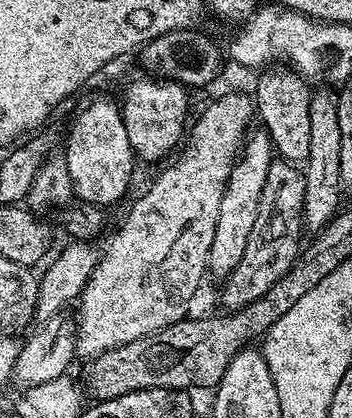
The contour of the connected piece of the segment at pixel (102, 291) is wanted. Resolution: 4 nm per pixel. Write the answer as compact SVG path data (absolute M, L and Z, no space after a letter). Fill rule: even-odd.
M223 94L216 102L209 103L195 127L194 122L190 127L185 142L187 151L179 162L156 176L155 183L132 204L123 227L112 236L111 243L102 247L99 263L77 299L79 322L75 348L82 357L84 354L84 359L90 360L101 352L129 344L129 340L141 340L141 336L149 336L149 332L157 332L188 317L190 310L187 309L203 282L203 273L206 275L209 270L209 248L213 244L213 232L217 232L221 196L249 133L251 118L253 122L253 102L248 95L246 98L243 94Z

